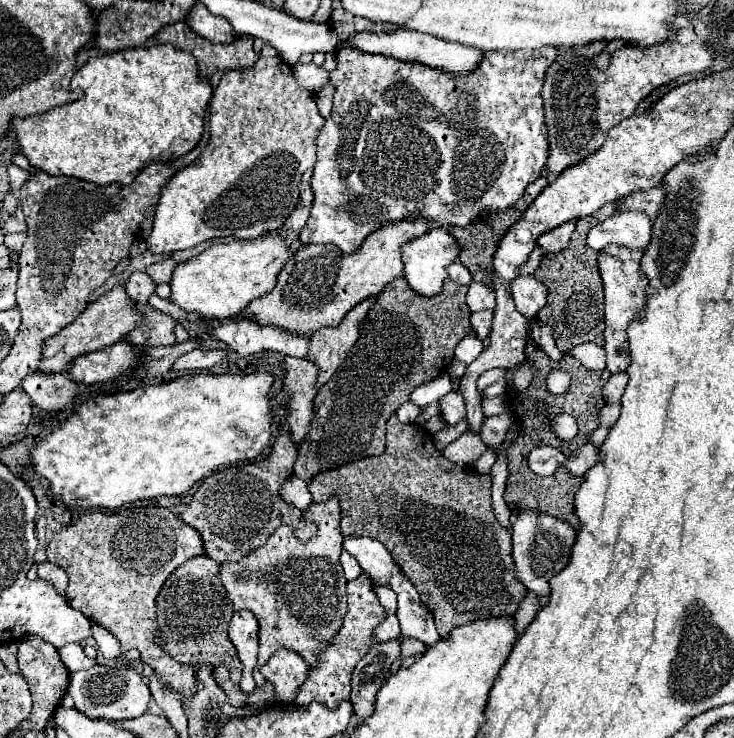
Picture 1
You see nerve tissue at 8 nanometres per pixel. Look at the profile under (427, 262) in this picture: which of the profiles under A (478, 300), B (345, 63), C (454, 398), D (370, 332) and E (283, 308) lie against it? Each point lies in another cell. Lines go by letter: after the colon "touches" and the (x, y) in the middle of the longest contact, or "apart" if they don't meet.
A: apart
B: touches (439, 226)
C: apart
D: touches (419, 293)
E: touches (404, 244)

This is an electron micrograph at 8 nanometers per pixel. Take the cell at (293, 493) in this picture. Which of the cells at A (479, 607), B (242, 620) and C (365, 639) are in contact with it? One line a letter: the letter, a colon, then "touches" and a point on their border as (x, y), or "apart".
A: touches (309, 491)
B: apart
C: apart

